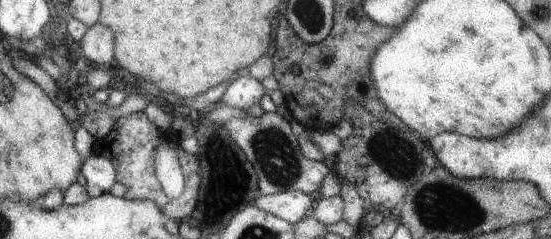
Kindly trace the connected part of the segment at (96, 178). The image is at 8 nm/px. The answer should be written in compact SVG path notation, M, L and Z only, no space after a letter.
M94 152L81 165L81 172L87 181L86 189L90 197L109 193L117 182L115 164L108 157L96 155Z

